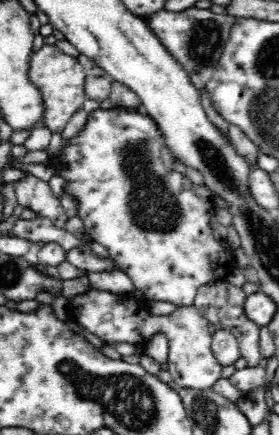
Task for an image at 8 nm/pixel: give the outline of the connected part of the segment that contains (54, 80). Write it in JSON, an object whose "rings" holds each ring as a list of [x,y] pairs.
{"rings":[[[44,45],[35,52],[30,62],[29,79],[42,90],[43,98],[46,100],[47,114],[44,126],[54,134],[62,134],[66,130],[70,119],[76,112],[84,109],[84,102],[87,100],[85,85],[88,71],[80,64],[77,57],[65,54],[55,45]]]}

